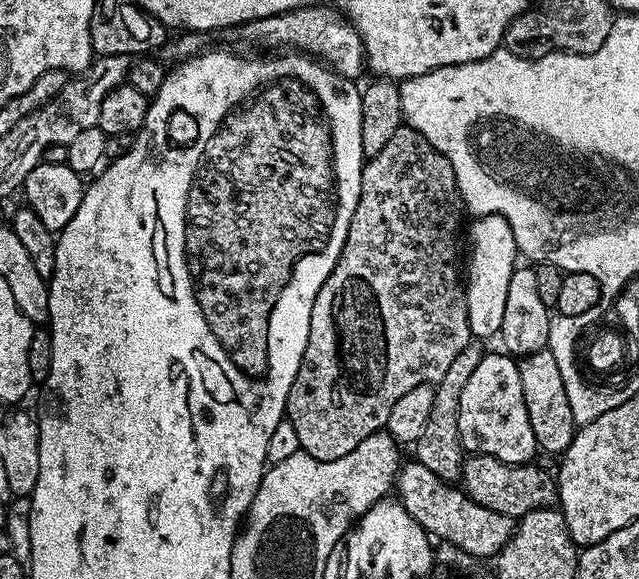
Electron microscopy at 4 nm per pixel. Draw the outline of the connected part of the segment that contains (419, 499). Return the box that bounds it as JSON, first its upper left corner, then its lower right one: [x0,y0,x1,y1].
[393,460,516,558]

